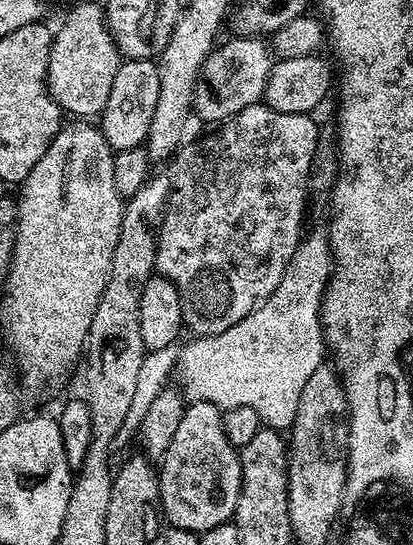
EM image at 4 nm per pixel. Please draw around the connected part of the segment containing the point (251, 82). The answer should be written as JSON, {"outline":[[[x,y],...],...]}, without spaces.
{"outline":[[[232,36],[229,42],[221,41],[202,64],[196,84],[194,110],[204,122],[223,124],[242,108],[257,105],[263,99],[264,89],[274,65],[274,55],[263,37],[242,38]]]}

